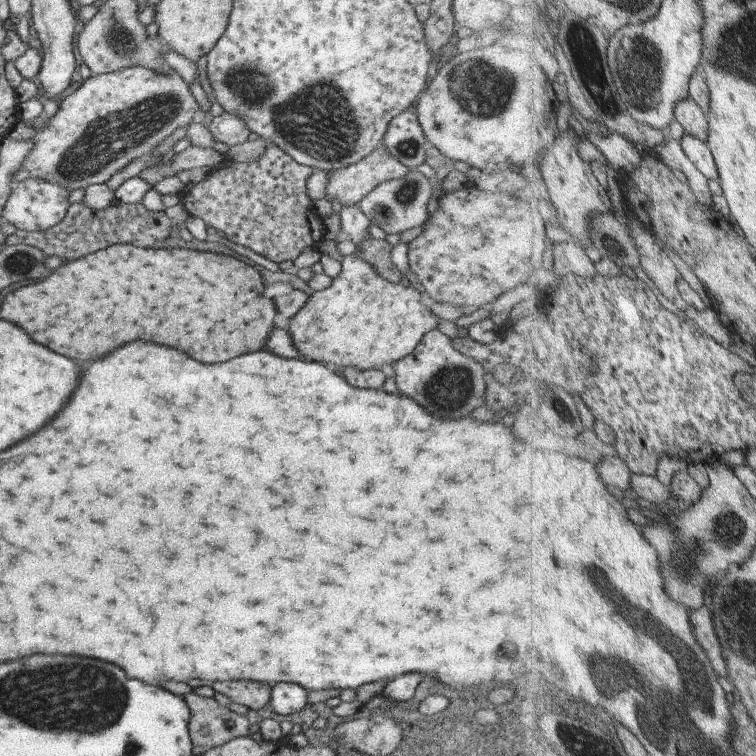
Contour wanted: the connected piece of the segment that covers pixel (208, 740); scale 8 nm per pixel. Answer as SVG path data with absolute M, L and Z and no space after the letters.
M192 692L180 697L188 708L187 726L192 746L210 749L248 735L250 724L245 715L217 704L213 697L201 697Z

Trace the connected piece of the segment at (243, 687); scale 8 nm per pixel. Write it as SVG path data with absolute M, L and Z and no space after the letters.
M231 680L231 682L215 682L211 686L215 692L220 692L231 702L243 704L251 710L259 710L269 702L271 688L259 682L247 680Z

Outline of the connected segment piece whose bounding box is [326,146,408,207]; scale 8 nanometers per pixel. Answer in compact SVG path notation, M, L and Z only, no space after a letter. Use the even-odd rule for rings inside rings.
M379 146L355 164L326 173L326 199L333 197L342 207L359 203L382 182L404 177L408 173L408 168L395 160L383 146Z

